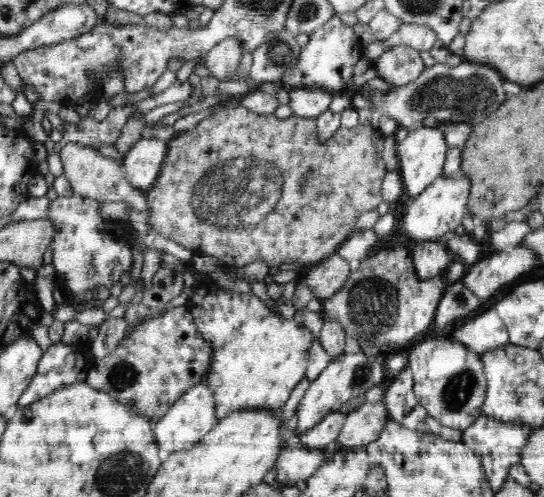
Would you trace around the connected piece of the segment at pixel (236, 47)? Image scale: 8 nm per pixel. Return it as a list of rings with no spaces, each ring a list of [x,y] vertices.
[[[228,37],[214,45],[205,56],[205,65],[210,74],[219,81],[229,81],[228,77],[237,71],[242,59],[241,43],[233,37]]]

